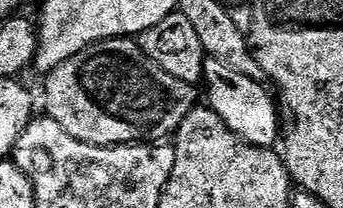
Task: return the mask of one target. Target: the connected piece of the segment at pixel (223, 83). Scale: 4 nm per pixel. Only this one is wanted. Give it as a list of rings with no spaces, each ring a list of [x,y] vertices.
[[[208,57],[203,64],[203,82],[207,86],[206,101],[210,109],[215,110],[221,120],[225,120],[238,138],[254,146],[271,148],[276,145],[274,142],[279,138],[279,110],[260,79],[245,76],[237,72],[237,68],[229,68],[229,64]]]

